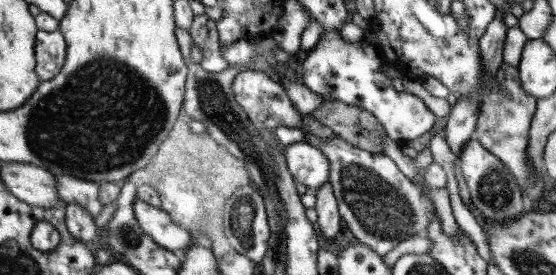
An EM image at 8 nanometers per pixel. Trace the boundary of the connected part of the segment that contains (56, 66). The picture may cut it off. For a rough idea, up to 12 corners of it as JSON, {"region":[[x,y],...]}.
{"region":[[61,31],[36,36],[37,74],[42,82],[65,66],[68,44]]}

